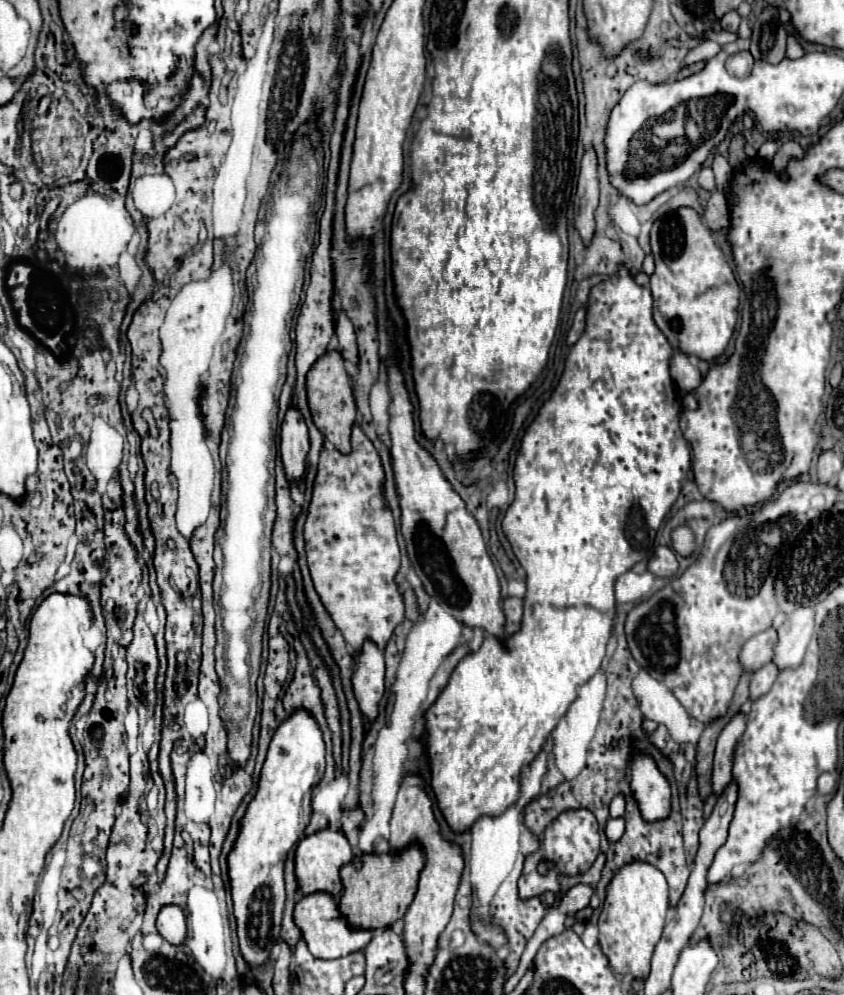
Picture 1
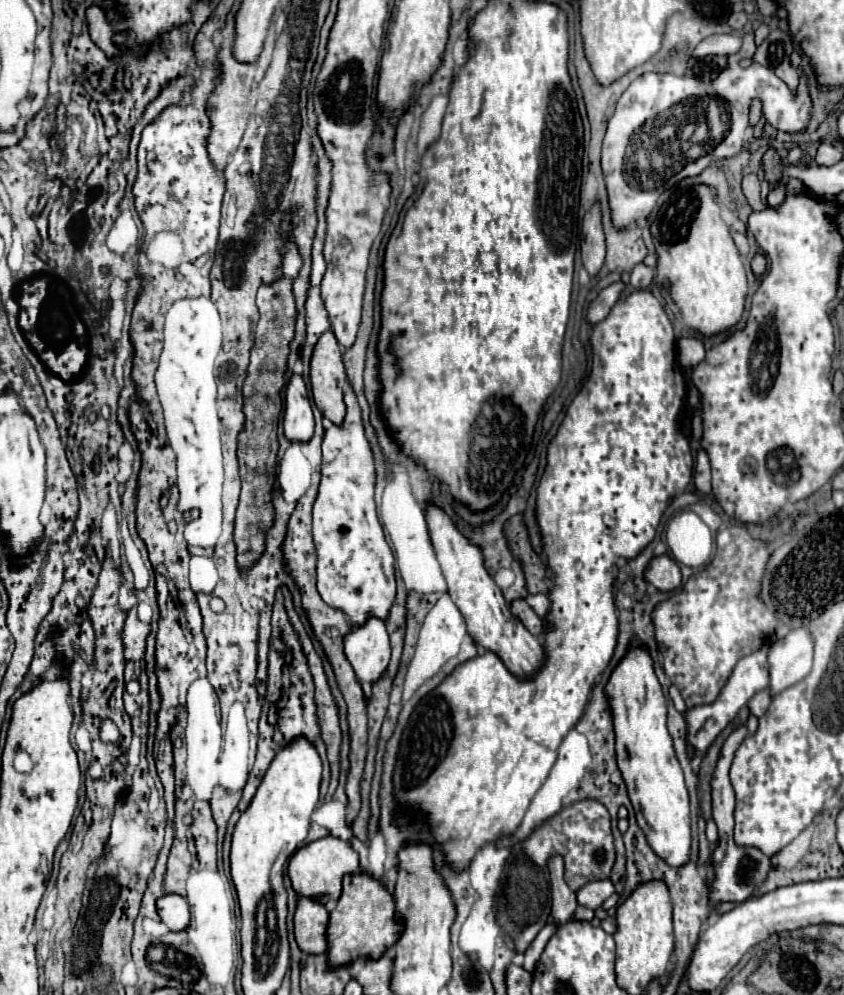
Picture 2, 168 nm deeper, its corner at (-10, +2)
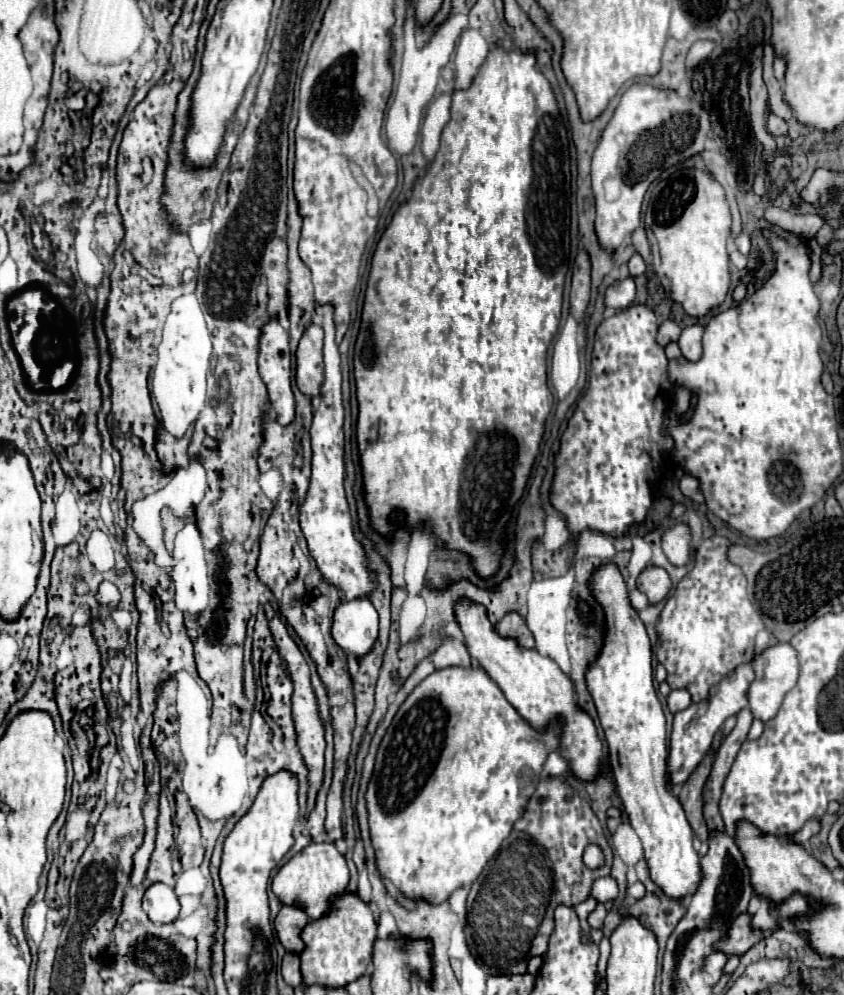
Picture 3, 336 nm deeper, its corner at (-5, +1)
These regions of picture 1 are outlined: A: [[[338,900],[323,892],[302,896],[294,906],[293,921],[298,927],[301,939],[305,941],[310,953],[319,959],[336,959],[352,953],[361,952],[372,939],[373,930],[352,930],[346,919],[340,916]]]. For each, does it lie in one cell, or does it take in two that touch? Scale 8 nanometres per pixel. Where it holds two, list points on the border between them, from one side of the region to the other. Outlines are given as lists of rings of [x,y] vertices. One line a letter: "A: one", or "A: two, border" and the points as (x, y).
A: one

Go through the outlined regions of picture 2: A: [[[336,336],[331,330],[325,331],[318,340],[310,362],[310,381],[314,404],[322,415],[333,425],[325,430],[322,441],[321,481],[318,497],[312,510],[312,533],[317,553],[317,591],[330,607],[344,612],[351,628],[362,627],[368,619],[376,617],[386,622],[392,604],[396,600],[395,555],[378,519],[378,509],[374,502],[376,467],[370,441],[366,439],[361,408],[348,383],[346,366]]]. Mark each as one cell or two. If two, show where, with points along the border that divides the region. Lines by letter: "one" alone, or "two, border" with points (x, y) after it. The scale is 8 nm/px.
A: two, border (348, 383), (343, 388), (343, 400), (345, 403), (343, 421), (339, 426), (333, 425)

